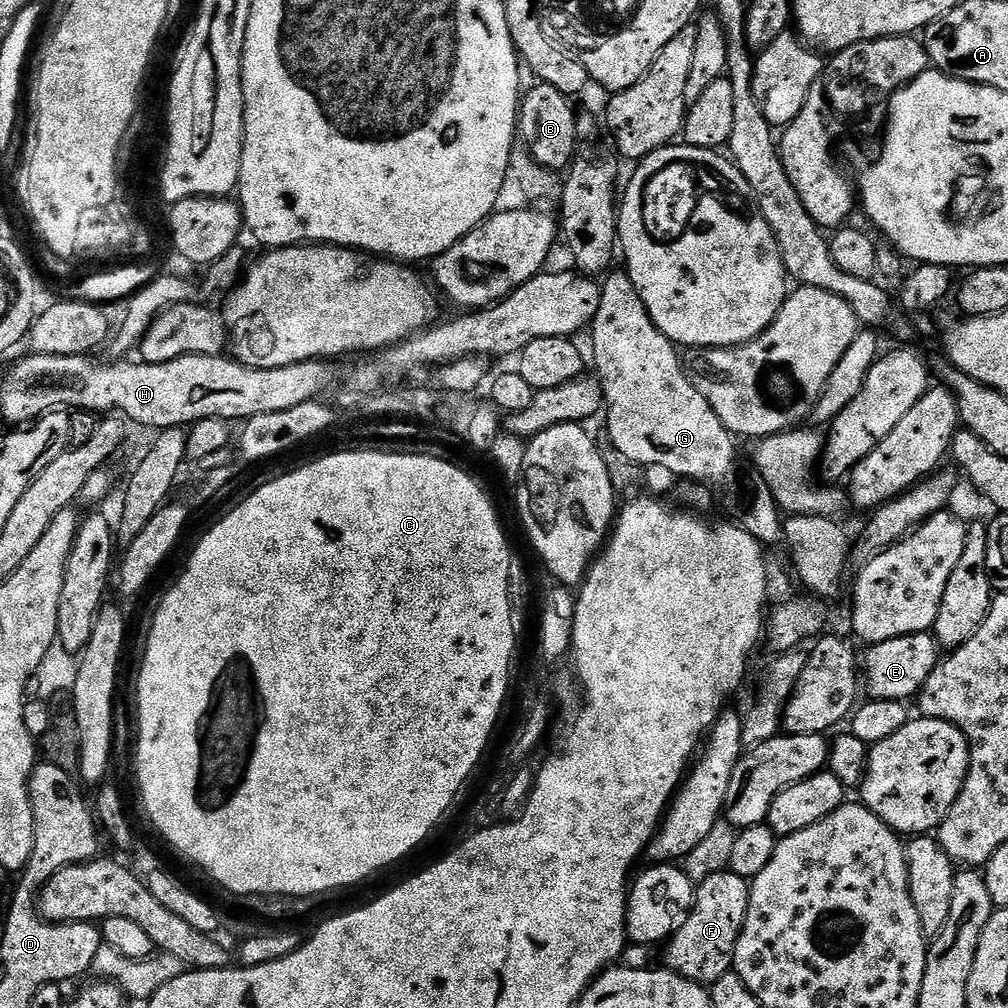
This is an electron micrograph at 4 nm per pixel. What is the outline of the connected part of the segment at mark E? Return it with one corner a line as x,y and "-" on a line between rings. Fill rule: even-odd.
928,632
890,638
886,642
871,645
867,651
862,656
862,684
873,700
911,701
911,696
913,699
919,693
938,663
936,638

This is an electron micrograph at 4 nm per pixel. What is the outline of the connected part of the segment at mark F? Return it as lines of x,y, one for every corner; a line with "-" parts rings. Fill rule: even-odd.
731,870
699,881
692,908
666,944
668,953
663,963
671,972
685,976
696,984
710,986
722,978
722,974
733,971
734,950
748,913
749,887
745,877

